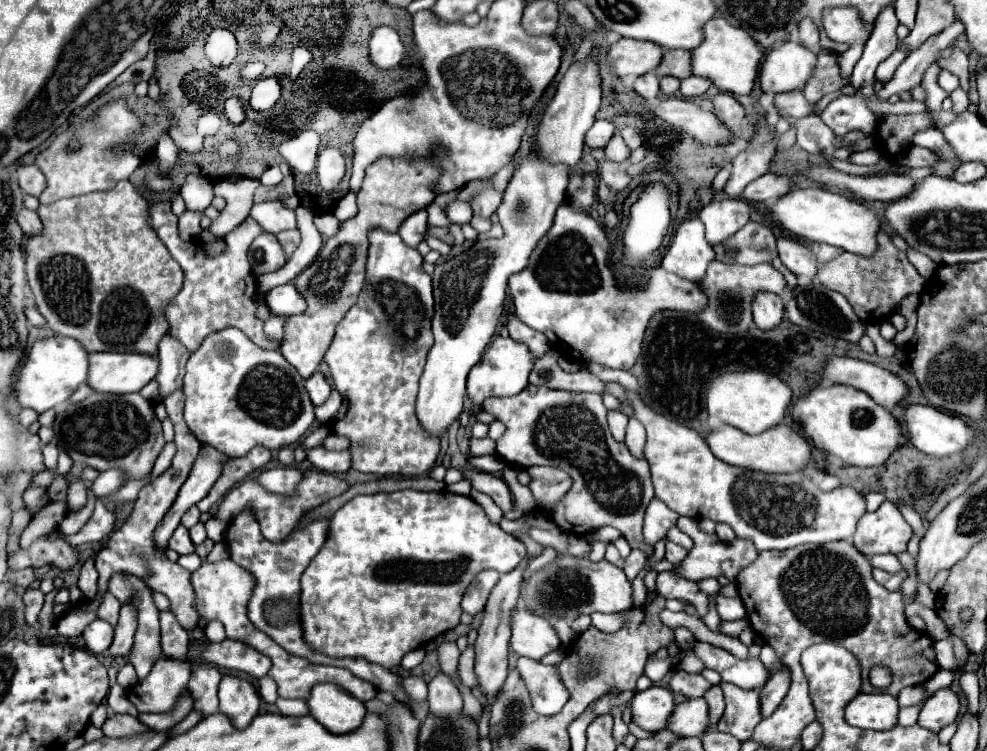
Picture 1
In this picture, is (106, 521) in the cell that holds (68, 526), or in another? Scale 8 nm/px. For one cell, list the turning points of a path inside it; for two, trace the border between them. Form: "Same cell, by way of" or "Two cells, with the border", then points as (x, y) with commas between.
Two cells, with the border (67, 535), (74, 535), (80, 532), (82, 528), (84, 528), (84, 526), (90, 520), (93, 514), (95, 504), (98, 498)

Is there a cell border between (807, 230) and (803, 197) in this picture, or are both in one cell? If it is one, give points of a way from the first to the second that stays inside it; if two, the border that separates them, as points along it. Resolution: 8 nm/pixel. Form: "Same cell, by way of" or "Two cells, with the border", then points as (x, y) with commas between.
Same cell, by way of (807, 221)

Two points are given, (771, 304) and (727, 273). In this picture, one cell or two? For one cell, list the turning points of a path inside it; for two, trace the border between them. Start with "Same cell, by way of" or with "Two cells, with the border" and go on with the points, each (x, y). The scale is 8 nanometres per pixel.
Two cells, with the border (755, 328), (752, 304), (756, 294), (771, 292), (784, 296)

